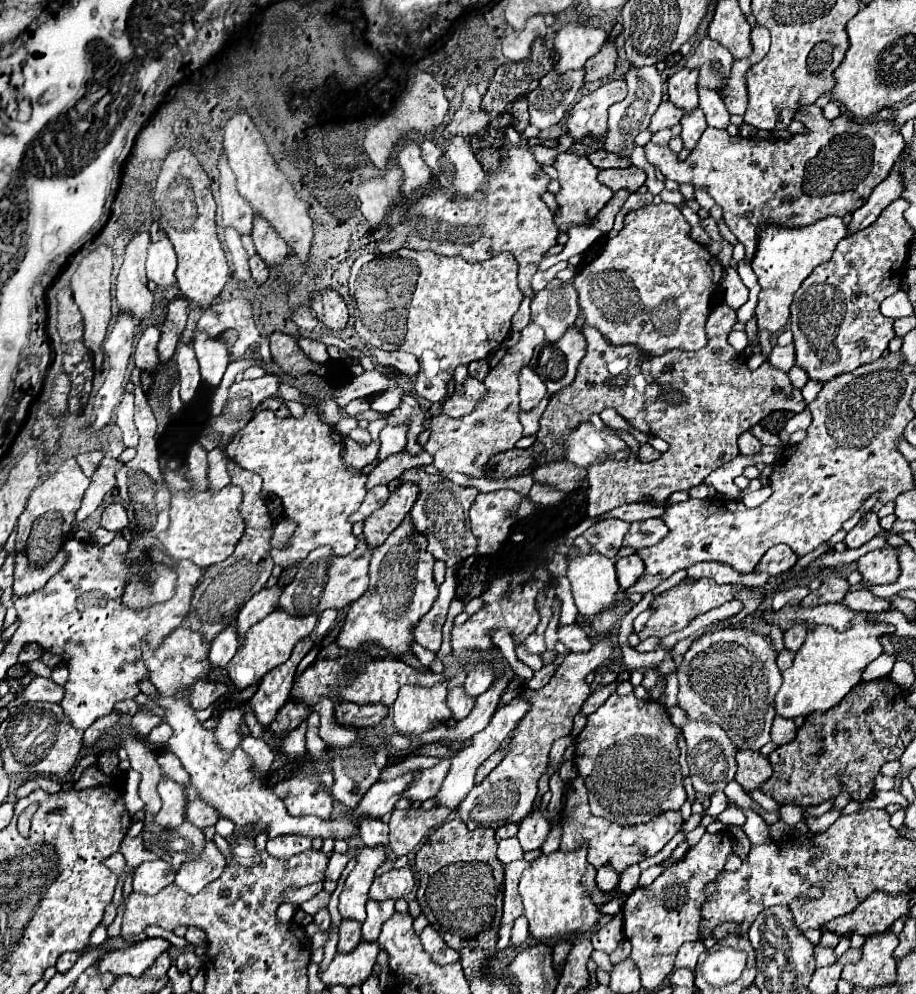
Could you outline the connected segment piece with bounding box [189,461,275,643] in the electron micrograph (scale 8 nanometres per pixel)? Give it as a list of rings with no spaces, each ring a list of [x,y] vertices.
[[[233,461],[227,463],[227,471],[231,475],[231,485],[237,485],[243,489],[241,515],[245,517],[247,529],[245,529],[245,537],[237,543],[233,557],[227,557],[225,561],[205,569],[203,577],[199,579],[197,587],[195,587],[189,623],[191,623],[191,629],[197,629],[203,633],[207,643],[213,641],[213,637],[219,633],[219,629],[225,629],[225,625],[229,625],[229,621],[237,619],[237,613],[245,605],[245,601],[249,601],[259,589],[263,589],[267,585],[267,579],[271,577],[271,571],[275,565],[271,559],[271,545],[269,545],[269,541],[273,537],[273,521],[263,503],[261,477],[257,473],[241,469]]]

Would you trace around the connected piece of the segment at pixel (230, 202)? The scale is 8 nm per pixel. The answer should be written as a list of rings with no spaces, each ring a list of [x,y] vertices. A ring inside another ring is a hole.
[[[225,155],[219,157],[217,167],[219,167],[219,197],[221,197],[221,209],[223,209],[223,225],[235,227],[239,233],[249,233],[251,221],[253,221],[253,209],[237,193],[235,175],[229,169]]]

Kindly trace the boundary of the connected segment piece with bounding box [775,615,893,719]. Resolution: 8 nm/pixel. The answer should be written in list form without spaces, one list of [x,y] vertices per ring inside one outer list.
[[[857,615],[845,631],[835,631],[827,625],[813,627],[795,653],[793,665],[783,671],[783,685],[775,695],[777,715],[795,719],[799,715],[807,717],[813,711],[829,711],[835,707],[857,683],[861,683],[865,667],[883,653],[881,637],[889,633],[893,633],[893,625],[871,621],[867,615]]]

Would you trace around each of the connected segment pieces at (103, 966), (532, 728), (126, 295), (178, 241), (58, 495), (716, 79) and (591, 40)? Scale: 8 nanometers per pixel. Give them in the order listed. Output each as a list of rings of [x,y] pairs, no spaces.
[[[161,937],[143,939],[123,949],[111,949],[99,959],[99,973],[113,973],[115,977],[119,975],[139,977],[167,949],[169,949],[169,941]]]
[[[603,637],[587,653],[569,653],[553,679],[543,689],[525,689],[525,697],[531,701],[531,711],[515,729],[505,759],[479,785],[475,785],[457,807],[459,819],[467,825],[469,831],[475,831],[477,827],[499,829],[507,823],[519,823],[533,809],[533,801],[537,797],[537,781],[547,767],[551,745],[559,737],[571,733],[573,717],[581,711],[581,705],[591,695],[585,677],[613,657],[613,643],[615,637]]]
[[[139,231],[125,249],[125,259],[117,275],[117,303],[119,309],[129,309],[137,321],[151,317],[153,295],[147,289],[145,259],[151,237],[149,231]]]
[[[173,149],[167,155],[157,179],[153,199],[159,209],[159,225],[175,245],[179,259],[175,277],[179,289],[185,297],[197,301],[199,307],[207,309],[221,293],[229,277],[229,263],[217,237],[211,179],[189,149]]]
[[[67,459],[47,481],[39,483],[39,485],[35,487],[35,491],[31,493],[29,503],[27,503],[27,507],[25,507],[25,511],[21,513],[19,523],[17,523],[17,531],[19,531],[19,533],[17,533],[17,545],[25,545],[33,521],[35,521],[39,515],[47,513],[47,511],[59,511],[61,515],[65,515],[65,533],[69,533],[69,531],[71,531],[71,525],[73,525],[73,521],[75,521],[75,513],[77,513],[77,509],[81,507],[81,499],[83,499],[83,493],[85,493],[87,487],[89,487],[89,477],[83,475],[83,471],[79,469],[79,465],[77,465],[75,459]]]
[[[705,37],[697,45],[695,53],[687,59],[689,69],[699,69],[699,85],[721,91],[725,77],[733,65],[733,55],[721,43]]]
[[[569,23],[555,37],[555,49],[561,55],[555,65],[561,73],[569,69],[581,69],[589,57],[599,53],[601,45],[607,41],[607,33],[601,27]]]

